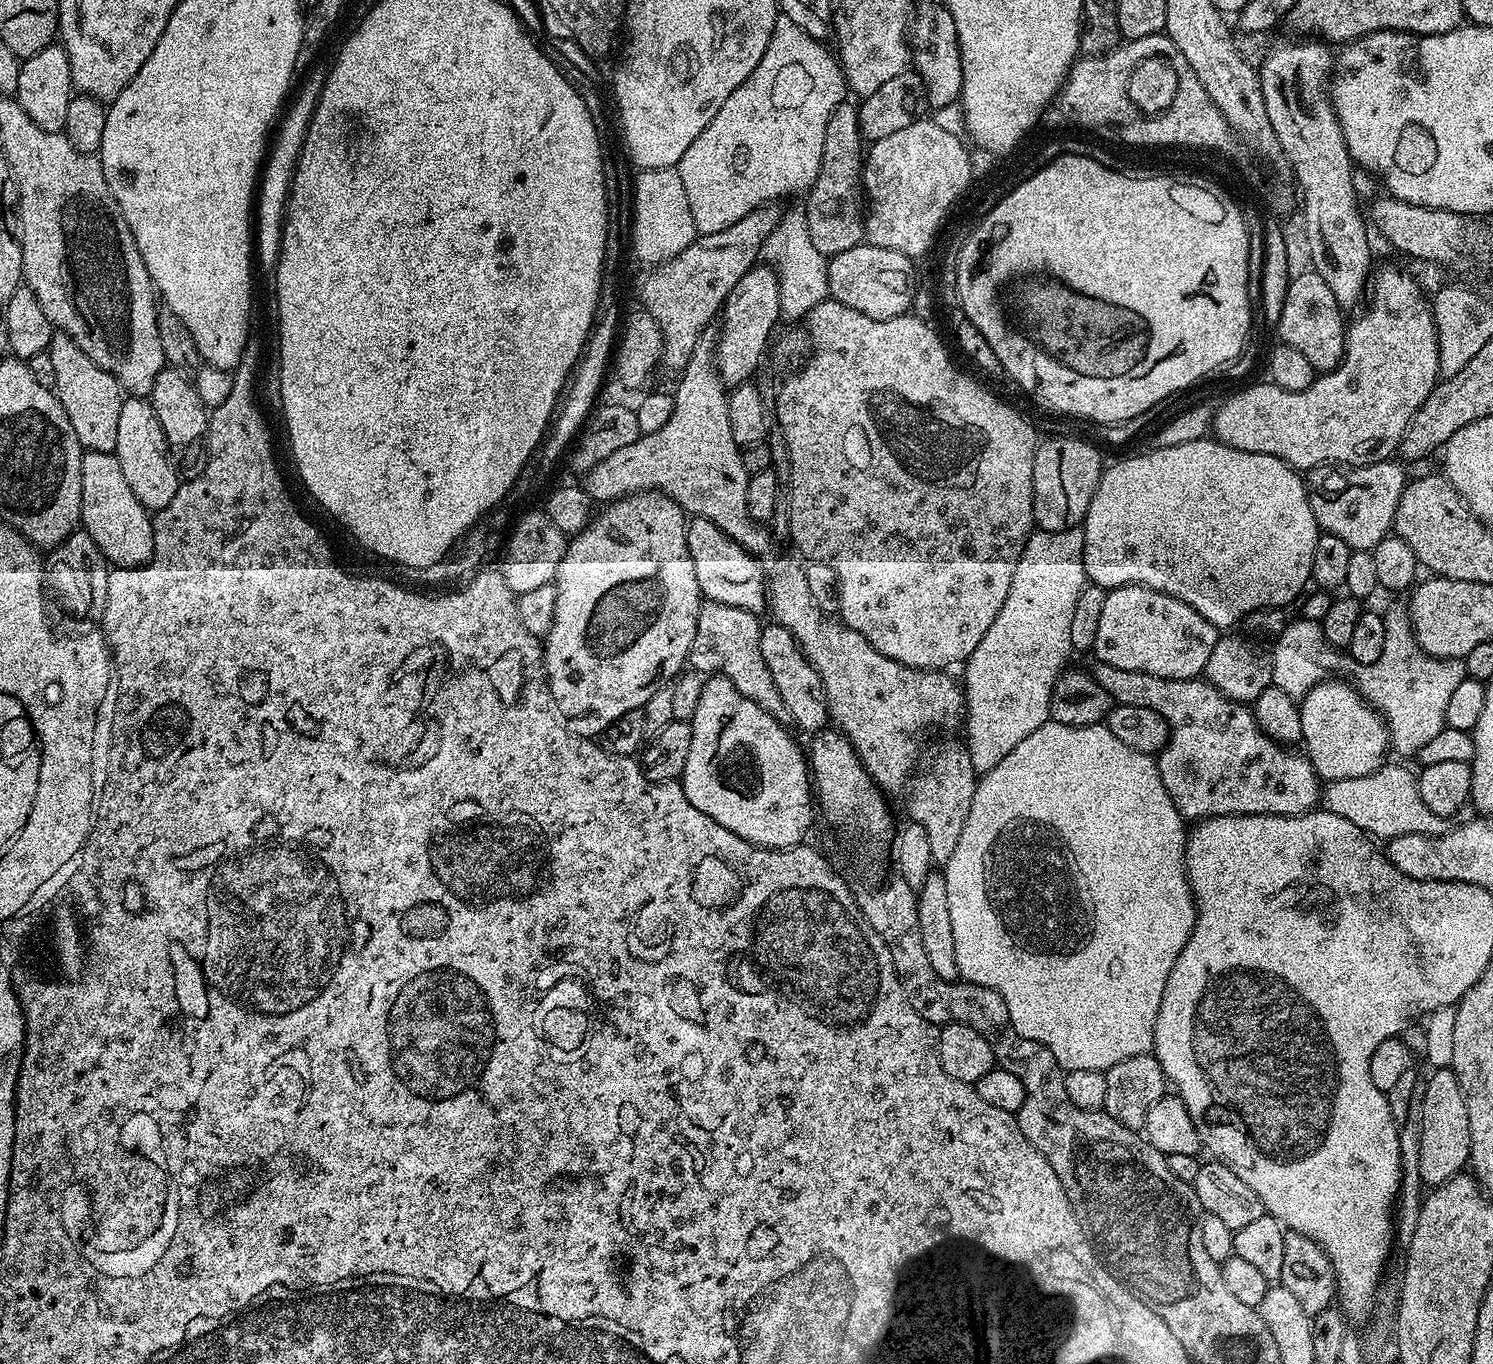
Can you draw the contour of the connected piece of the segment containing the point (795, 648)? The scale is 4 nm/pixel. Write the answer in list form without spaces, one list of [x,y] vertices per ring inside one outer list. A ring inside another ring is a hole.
[[[775,622],[763,625],[762,658],[770,670],[770,678],[774,678],[774,686],[778,686],[778,694],[782,694],[782,702],[786,702],[786,710],[790,710],[792,724],[808,732],[807,734],[823,732],[829,727],[830,713],[826,686],[818,670],[814,670],[814,666],[808,661],[808,656],[800,648],[794,634],[786,630],[786,626]]]

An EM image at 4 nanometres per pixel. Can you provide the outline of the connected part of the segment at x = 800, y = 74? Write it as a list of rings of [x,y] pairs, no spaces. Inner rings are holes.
[[[777,19],[774,34],[770,38],[770,46],[766,46],[766,54],[762,54],[762,62],[754,66],[754,74],[750,74],[750,78],[746,78],[746,82],[742,82],[742,86],[738,86],[738,90],[734,90],[734,94],[730,94],[730,98],[722,102],[722,110],[714,114],[714,122],[706,126],[704,133],[688,147],[686,154],[682,154],[680,159],[678,171],[682,178],[682,186],[686,186],[686,198],[690,198],[690,214],[694,214],[697,233],[714,234],[718,230],[726,230],[726,226],[734,226],[734,222],[746,218],[746,214],[761,208],[763,204],[779,201],[781,199],[779,196],[788,196],[791,192],[803,193],[808,190],[819,174],[823,158],[823,139],[826,138],[826,124],[830,121],[835,107],[846,100],[844,92],[846,93],[846,81],[839,59],[833,53],[831,56],[826,45],[819,44],[810,33],[803,32],[794,21]]]

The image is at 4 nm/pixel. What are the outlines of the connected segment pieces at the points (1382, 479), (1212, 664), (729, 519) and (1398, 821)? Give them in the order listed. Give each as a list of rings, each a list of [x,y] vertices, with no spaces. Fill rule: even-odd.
[[[1387,459],[1376,464],[1307,469],[1308,501],[1321,533],[1342,538],[1354,552],[1371,552],[1382,538],[1390,535],[1396,523],[1398,502],[1410,480],[1403,463],[1392,463]]]
[[[1224,634],[1219,637],[1210,653],[1210,662],[1206,662],[1203,675],[1209,684],[1214,685],[1222,694],[1239,704],[1251,705],[1263,694],[1272,703],[1272,708],[1264,708],[1258,712],[1260,729],[1272,740],[1285,746],[1296,746],[1302,741],[1302,718],[1299,703],[1282,689],[1272,683],[1272,657],[1267,651],[1259,648],[1259,643],[1245,638],[1243,635]]]
[[[712,326],[698,338],[690,362],[679,373],[680,385],[672,396],[674,410],[666,426],[645,432],[630,442],[630,446],[614,450],[610,458],[583,473],[582,487],[596,502],[627,498],[634,492],[661,492],[689,517],[710,518],[718,530],[741,544],[746,552],[764,558],[772,548],[773,533],[750,518],[750,506],[746,506],[750,474],[744,465],[742,449],[734,442],[734,434],[730,431],[728,392],[716,369],[717,339],[717,329]]]
[[[1391,764],[1374,770],[1374,774],[1366,774],[1366,778],[1327,781],[1322,792],[1323,807],[1338,814],[1338,818],[1354,822],[1354,826],[1368,833],[1369,837],[1381,840],[1380,842],[1393,840],[1402,834],[1446,834],[1454,826],[1453,821],[1449,817],[1434,814],[1434,810],[1426,807],[1426,802],[1422,802],[1420,785],[1415,775],[1411,776],[1406,769]]]

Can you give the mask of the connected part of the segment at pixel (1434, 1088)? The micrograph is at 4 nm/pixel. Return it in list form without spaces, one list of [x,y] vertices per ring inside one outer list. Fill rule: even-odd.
[[[1451,1067],[1437,1068],[1429,1080],[1423,1081],[1422,1098],[1422,1142],[1419,1151],[1419,1171],[1423,1183],[1428,1186],[1445,1184],[1450,1178],[1461,1175],[1470,1164],[1470,1118],[1466,1114],[1466,1098]]]

